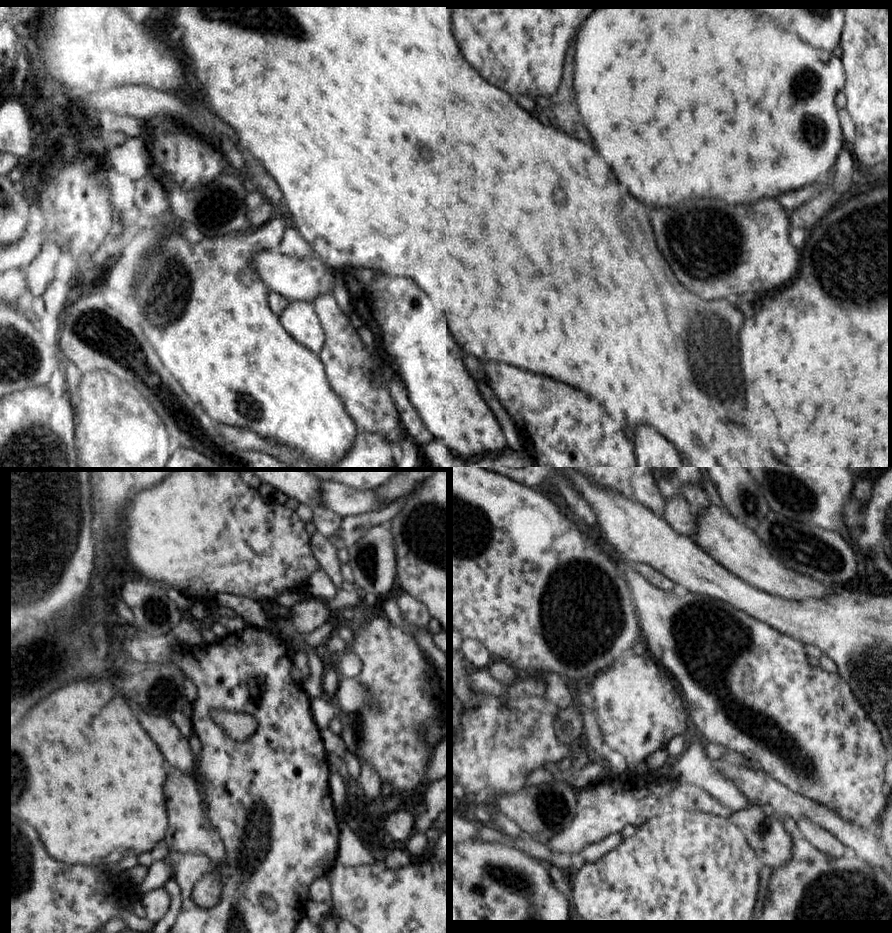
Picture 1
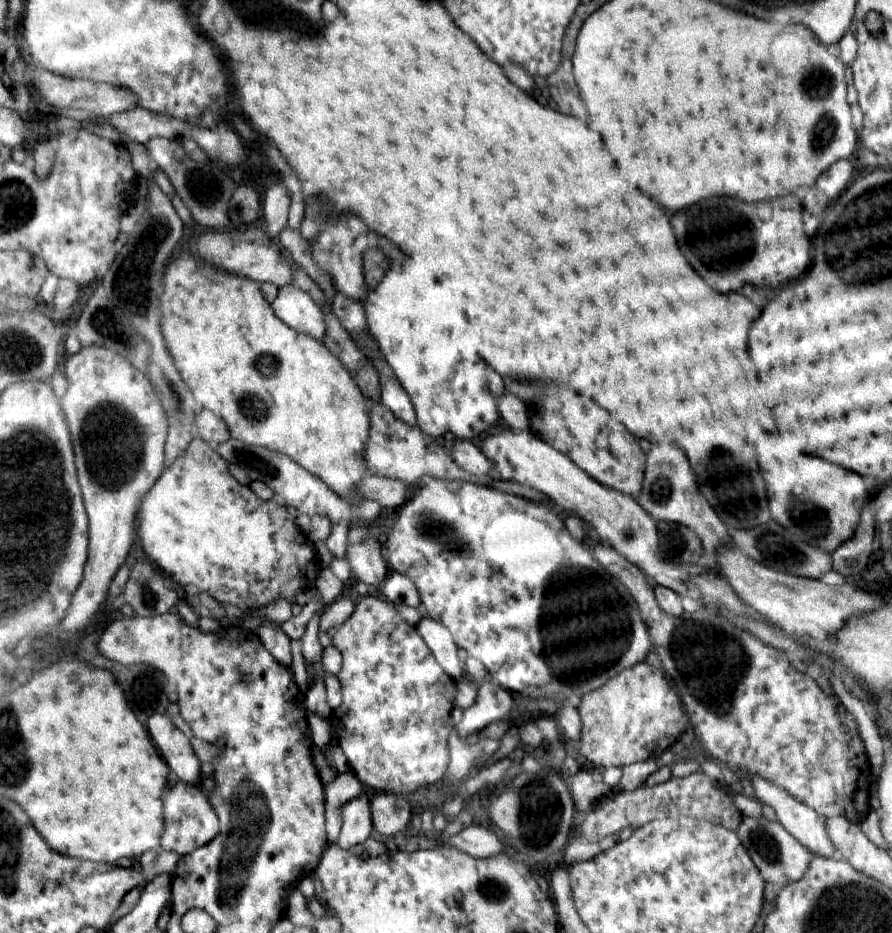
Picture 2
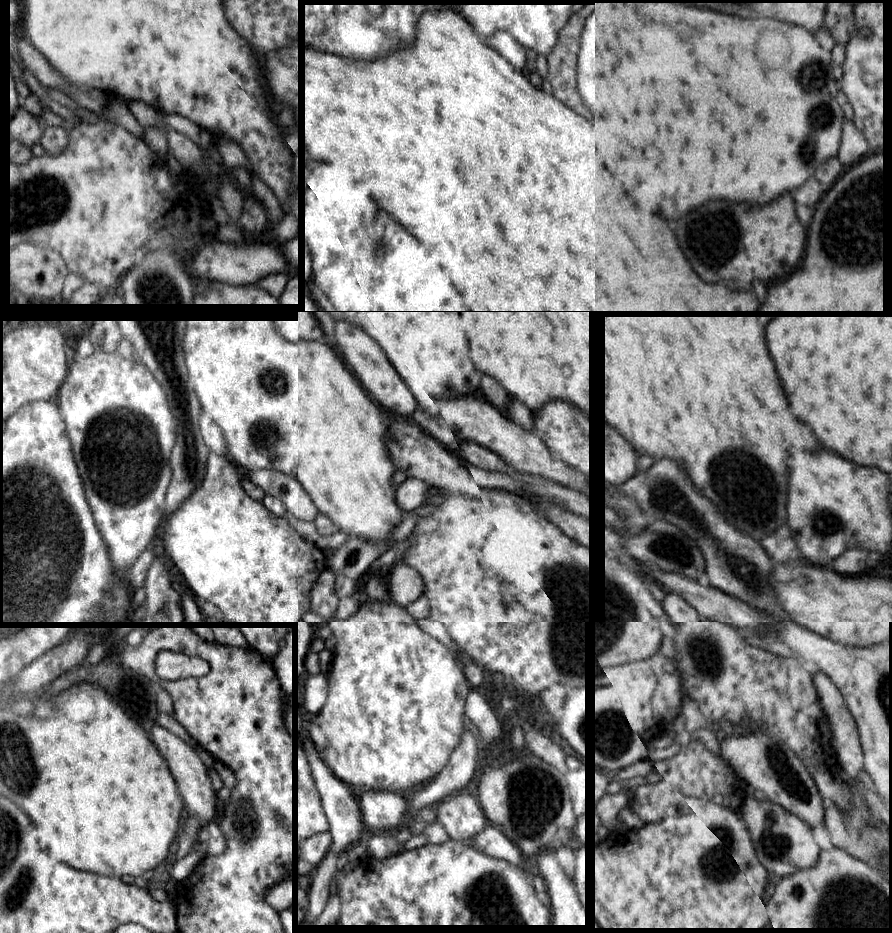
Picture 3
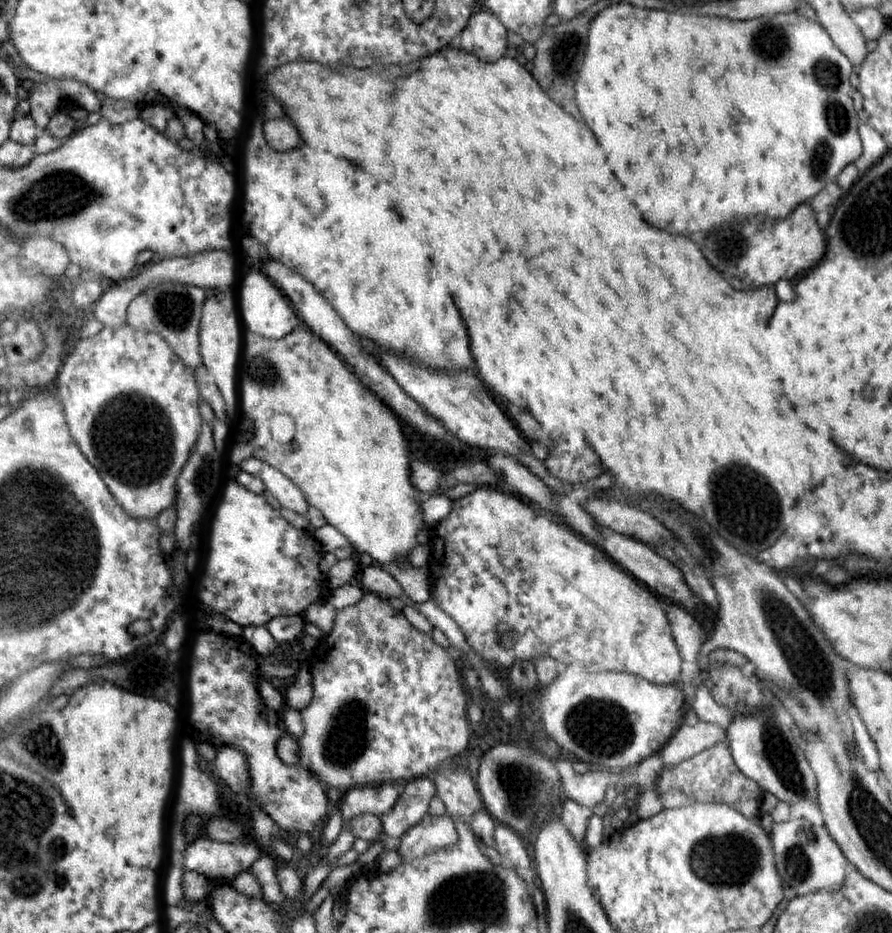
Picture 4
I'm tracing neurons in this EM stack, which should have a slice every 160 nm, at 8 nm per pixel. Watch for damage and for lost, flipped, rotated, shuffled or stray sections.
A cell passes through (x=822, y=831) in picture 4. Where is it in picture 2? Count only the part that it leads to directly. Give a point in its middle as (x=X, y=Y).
(x=781, y=861)

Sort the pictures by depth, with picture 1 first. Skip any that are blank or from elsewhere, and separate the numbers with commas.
1, 2, 3, 4

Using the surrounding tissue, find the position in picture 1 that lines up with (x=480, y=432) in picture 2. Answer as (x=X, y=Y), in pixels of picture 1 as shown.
(x=475, y=441)

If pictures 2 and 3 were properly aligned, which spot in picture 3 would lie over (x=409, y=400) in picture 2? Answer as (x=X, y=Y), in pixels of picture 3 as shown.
(x=408, y=409)

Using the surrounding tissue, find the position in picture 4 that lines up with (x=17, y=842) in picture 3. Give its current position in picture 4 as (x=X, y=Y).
(x=38, y=831)

